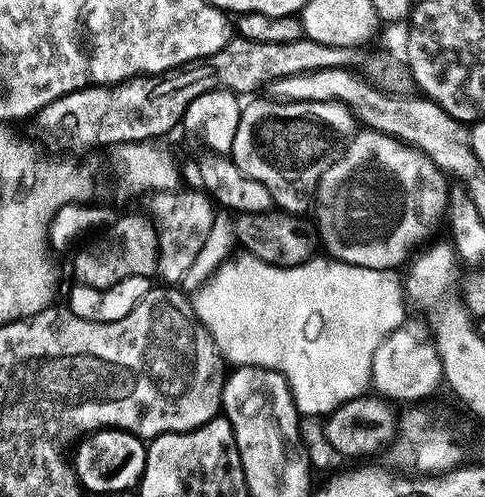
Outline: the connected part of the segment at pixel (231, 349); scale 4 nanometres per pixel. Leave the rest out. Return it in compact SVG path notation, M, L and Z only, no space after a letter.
M246 252L236 253L230 257L200 289L194 293L193 305L195 317L202 329L208 330L217 344L220 354L232 367L261 366L269 370L277 370L283 374L291 389L291 395L300 415L327 416L332 410L351 401L361 398L371 384L371 365L373 352L377 352L377 344L381 344L392 332L404 325L403 306L405 307L405 290L401 278L395 270L378 270L377 268L361 268L348 262L337 262L330 256L313 256L300 266L274 266L255 258Z

